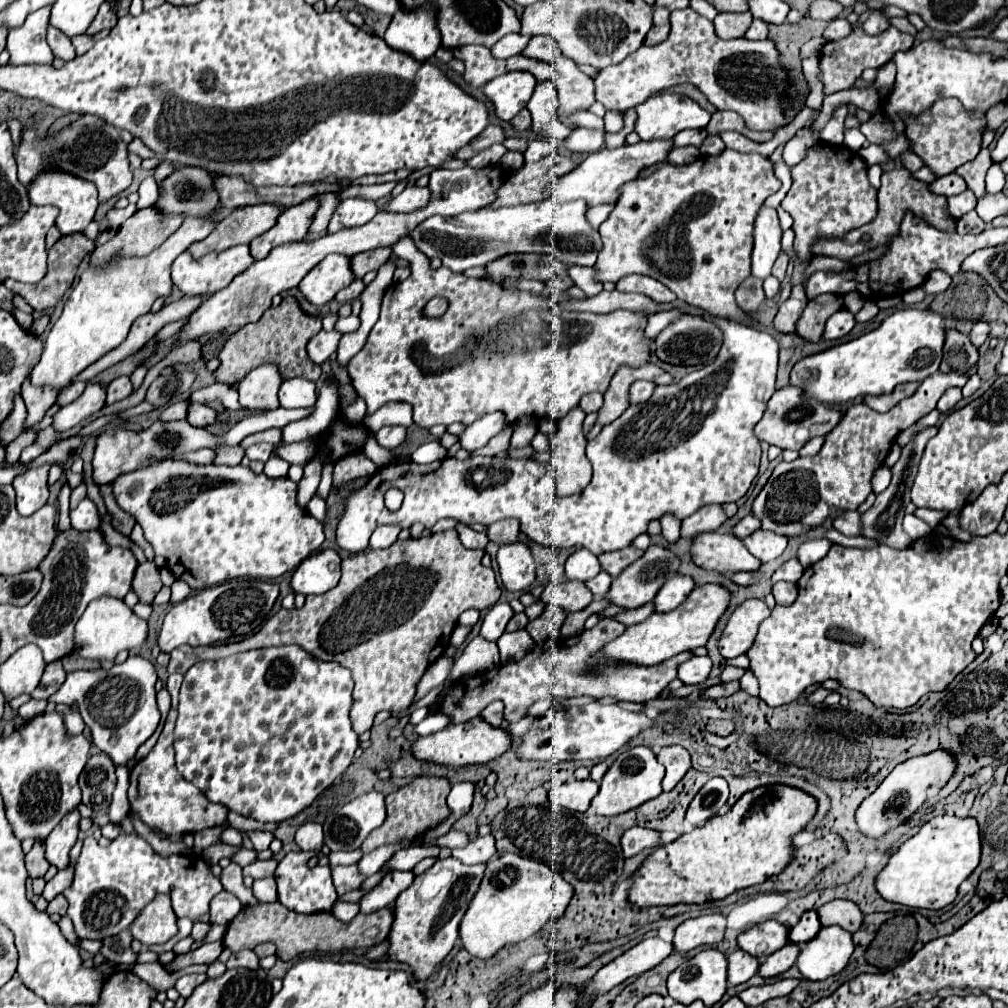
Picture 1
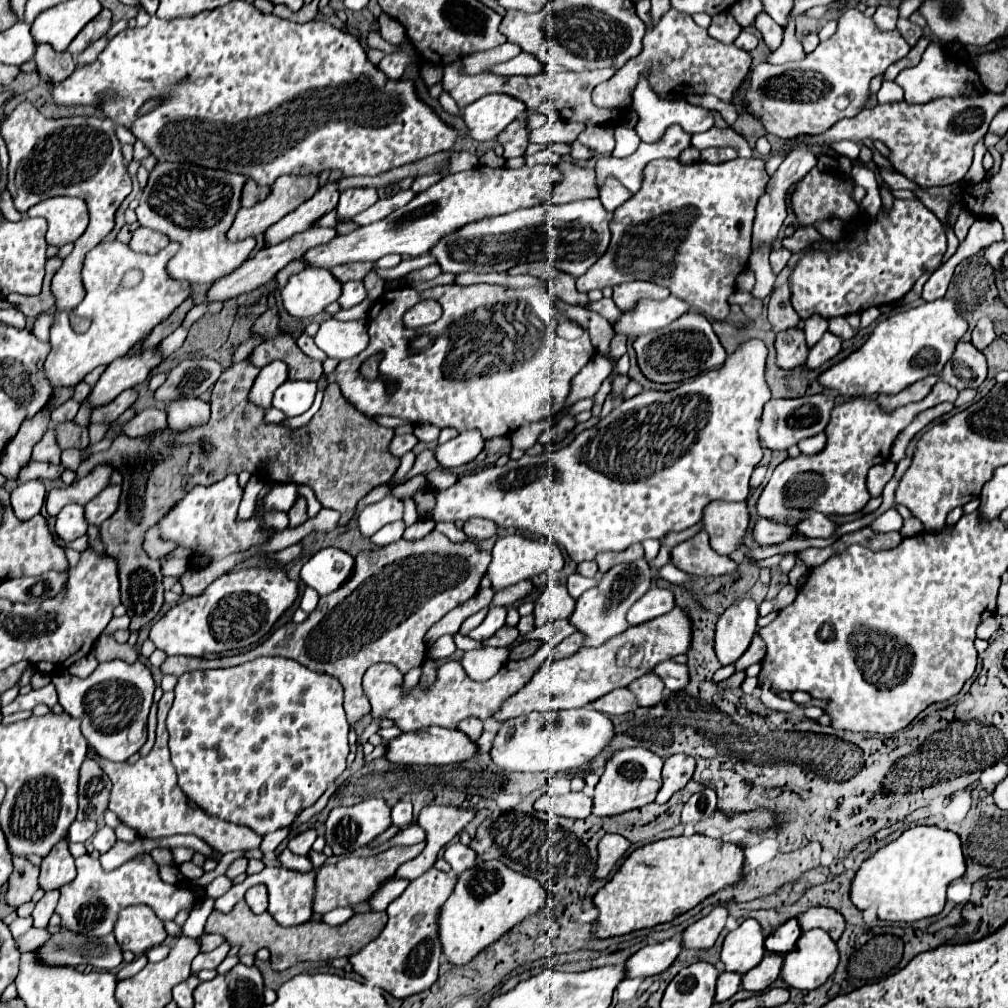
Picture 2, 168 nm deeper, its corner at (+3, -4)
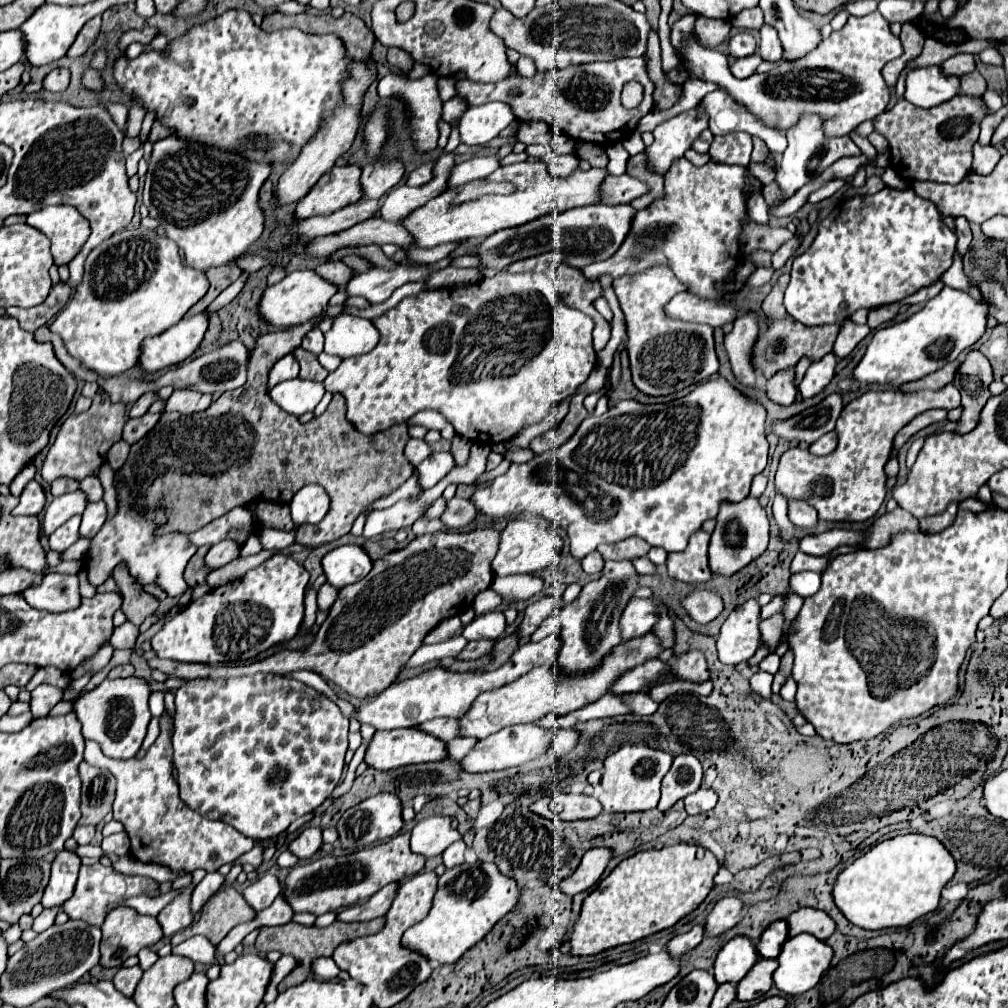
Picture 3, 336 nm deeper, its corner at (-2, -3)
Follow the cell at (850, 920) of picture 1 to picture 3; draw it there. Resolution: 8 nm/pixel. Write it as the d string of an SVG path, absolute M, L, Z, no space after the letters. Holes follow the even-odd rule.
M800 908L792 916L788 916L788 930L790 930L790 936L808 932L808 934L814 934L816 938L820 938L820 940L826 940L834 934L836 922L824 910Z

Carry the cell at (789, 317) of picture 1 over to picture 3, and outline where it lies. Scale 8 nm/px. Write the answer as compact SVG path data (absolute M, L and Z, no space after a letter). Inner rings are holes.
M782 274L778 278L778 282L774 284L774 288L770 290L770 294L766 296L766 300L762 302L762 310L768 318L788 318L788 312L782 304L782 298L784 298L784 290L790 282L790 276L788 274Z

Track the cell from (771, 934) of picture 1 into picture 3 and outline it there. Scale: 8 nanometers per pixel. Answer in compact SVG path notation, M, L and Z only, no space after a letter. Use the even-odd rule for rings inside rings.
M736 936L724 944L724 948L716 956L714 978L718 984L724 982L740 982L748 974L748 970L758 962L760 954L756 944L748 936Z

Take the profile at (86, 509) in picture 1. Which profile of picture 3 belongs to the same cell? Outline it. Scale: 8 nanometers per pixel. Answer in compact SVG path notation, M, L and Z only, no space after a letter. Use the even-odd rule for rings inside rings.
M78 514L72 516L66 524L62 524L58 530L54 530L50 534L50 548L52 550L62 552L62 550L70 548L78 540L78 536L80 536L80 518L82 516L78 516Z

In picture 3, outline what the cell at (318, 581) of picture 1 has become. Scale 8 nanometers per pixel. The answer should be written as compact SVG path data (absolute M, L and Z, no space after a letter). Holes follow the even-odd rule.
M354 544L340 546L322 558L322 570L328 578L328 584L334 588L354 584L356 580L364 578L370 572L370 568L372 560L368 558L368 554Z

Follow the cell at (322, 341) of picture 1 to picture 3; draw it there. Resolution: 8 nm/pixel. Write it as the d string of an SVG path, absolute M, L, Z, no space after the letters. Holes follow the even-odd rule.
M312 328L302 340L302 348L308 350L308 352L314 352L314 354L322 352L322 344L324 344L324 336L318 328Z

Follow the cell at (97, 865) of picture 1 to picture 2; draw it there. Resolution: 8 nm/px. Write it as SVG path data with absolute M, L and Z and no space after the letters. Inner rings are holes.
M149 853L137 855L135 859L123 863L121 867L109 873L103 871L101 863L89 855L75 859L75 865L77 865L77 877L61 889L57 913L61 917L63 927L75 929L75 933L83 933L87 937L101 937L111 933L117 921L117 913L123 907L143 903L143 905L149 905L159 919L167 921L167 919L173 919L181 909L193 907L195 901L205 895L203 887L189 885L185 889L179 889L177 885L163 883L159 879L157 865L149 857Z

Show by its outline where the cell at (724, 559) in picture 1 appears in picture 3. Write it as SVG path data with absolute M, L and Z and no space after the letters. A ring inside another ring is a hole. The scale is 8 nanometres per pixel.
M698 530L690 536L688 548L684 552L668 554L668 574L682 582L708 582L714 572L708 566L708 534Z

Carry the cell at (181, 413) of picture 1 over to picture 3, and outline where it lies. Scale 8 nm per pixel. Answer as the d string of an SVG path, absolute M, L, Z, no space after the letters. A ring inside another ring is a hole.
M144 414L140 418L130 418L124 424L124 434L122 440L126 440L128 444L134 444L136 440L140 440L142 436L146 436L160 420L160 414Z

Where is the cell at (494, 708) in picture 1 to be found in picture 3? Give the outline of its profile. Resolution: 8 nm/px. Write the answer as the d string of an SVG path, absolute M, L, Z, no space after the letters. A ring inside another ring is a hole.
M436 718L436 720L420 724L418 728L426 730L426 732L432 732L434 736L440 736L446 742L454 740L454 738L460 738L460 720L458 718Z

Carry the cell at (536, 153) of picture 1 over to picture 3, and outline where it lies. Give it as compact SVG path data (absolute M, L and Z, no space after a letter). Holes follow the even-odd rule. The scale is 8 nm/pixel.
M548 152L542 160L548 164L548 170L556 178L568 176L568 172L578 168L578 158L574 154L554 154L554 152Z

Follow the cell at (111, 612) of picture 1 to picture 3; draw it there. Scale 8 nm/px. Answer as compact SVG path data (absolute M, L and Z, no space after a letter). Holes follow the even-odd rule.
M124 622L120 628L114 628L114 634L110 638L110 644L114 648L132 648L138 636L138 628L130 622Z

